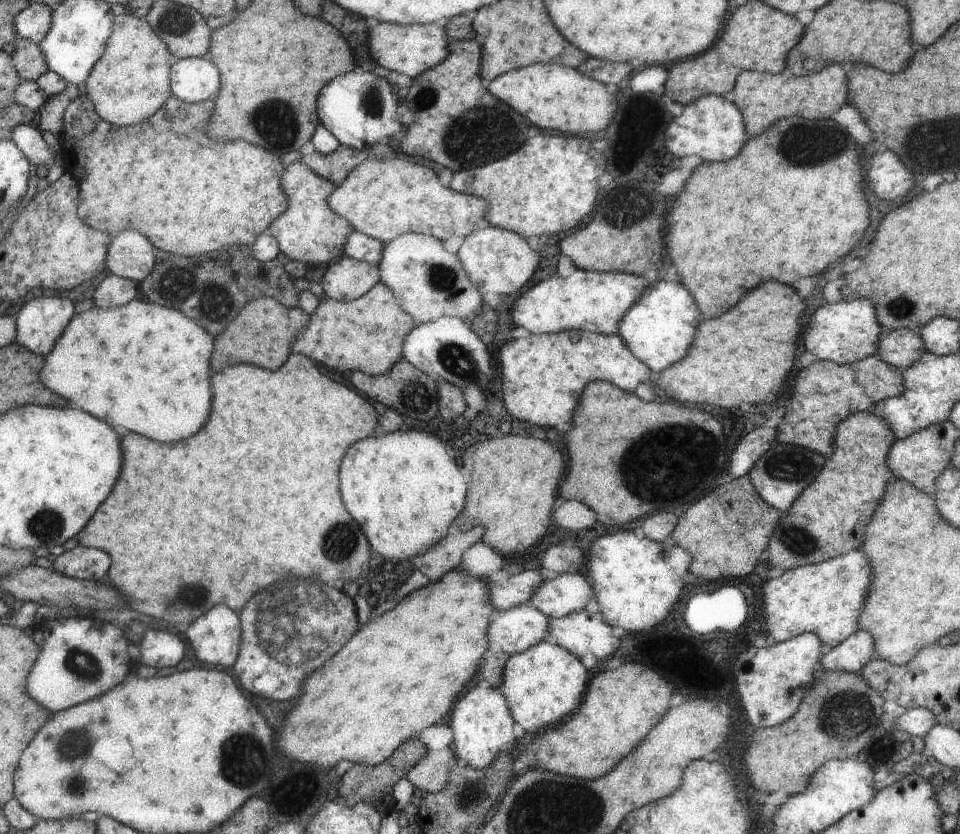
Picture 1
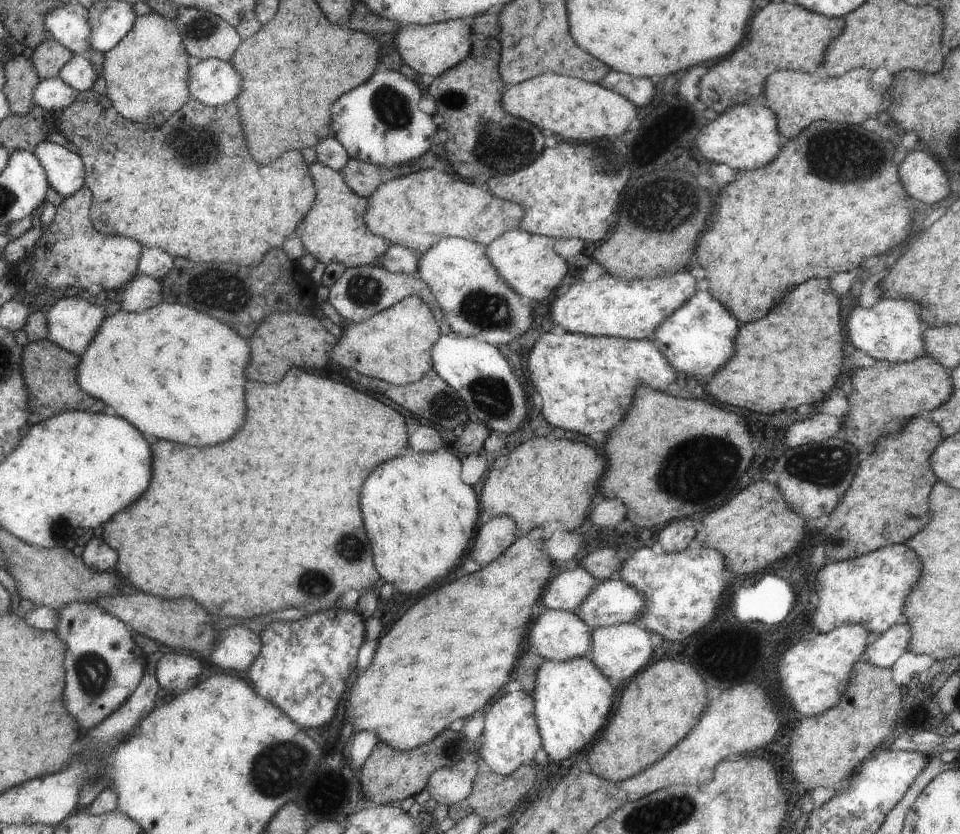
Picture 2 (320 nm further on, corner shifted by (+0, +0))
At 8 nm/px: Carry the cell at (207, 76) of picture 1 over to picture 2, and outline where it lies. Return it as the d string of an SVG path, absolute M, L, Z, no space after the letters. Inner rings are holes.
M211 57L200 59L188 70L190 98L210 107L233 101L240 93L241 81L231 62Z

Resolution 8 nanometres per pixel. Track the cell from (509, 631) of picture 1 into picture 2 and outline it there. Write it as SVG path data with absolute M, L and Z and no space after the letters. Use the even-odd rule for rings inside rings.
M545 609L529 626L526 646L545 661L559 662L585 657L588 650L592 648L592 630L593 628L573 611Z

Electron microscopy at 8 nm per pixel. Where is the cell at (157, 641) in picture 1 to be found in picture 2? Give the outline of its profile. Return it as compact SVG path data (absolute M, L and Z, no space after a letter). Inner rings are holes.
M183 652L164 654L156 663L157 682L169 694L181 694L197 684L201 674L199 660Z

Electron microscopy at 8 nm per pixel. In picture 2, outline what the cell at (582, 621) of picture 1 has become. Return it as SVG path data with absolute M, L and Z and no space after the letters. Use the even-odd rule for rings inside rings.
M633 623L609 625L608 627L595 627L592 630L592 648L588 650L585 658L589 659L607 678L627 680L636 676L651 656L647 632Z

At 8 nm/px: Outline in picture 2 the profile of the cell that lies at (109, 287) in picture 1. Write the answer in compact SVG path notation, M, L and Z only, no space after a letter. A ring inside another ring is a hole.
M149 275L137 276L123 288L121 308L127 312L143 312L161 302L161 286Z

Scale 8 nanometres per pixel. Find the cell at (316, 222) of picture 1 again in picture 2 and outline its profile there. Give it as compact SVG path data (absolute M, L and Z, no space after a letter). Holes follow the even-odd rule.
M315 161L309 165L309 172L316 189L315 201L294 233L302 242L303 248L316 261L325 265L341 262L345 267L377 266L391 243L387 239L374 235L364 222L368 199L356 195L348 187L340 171Z

